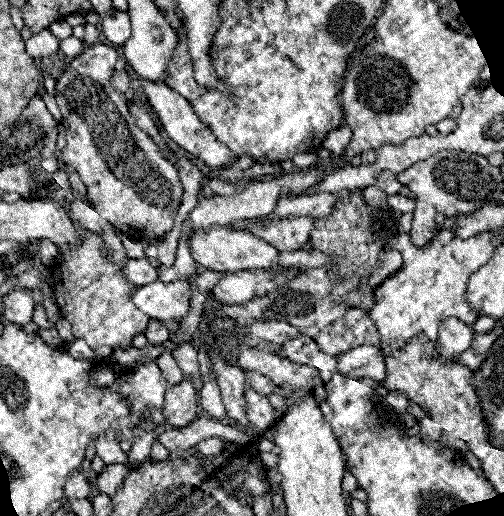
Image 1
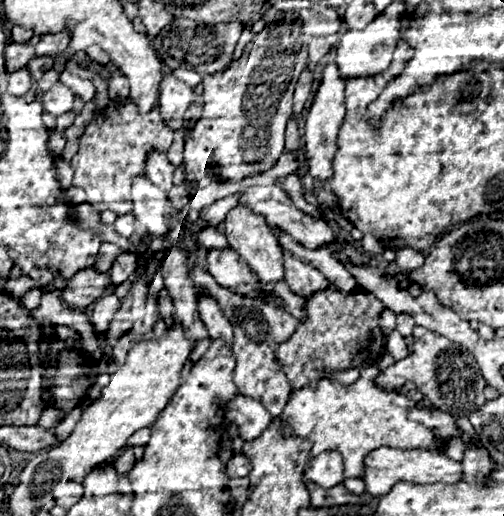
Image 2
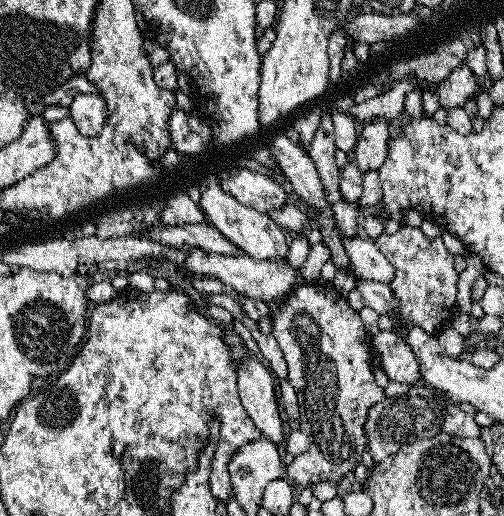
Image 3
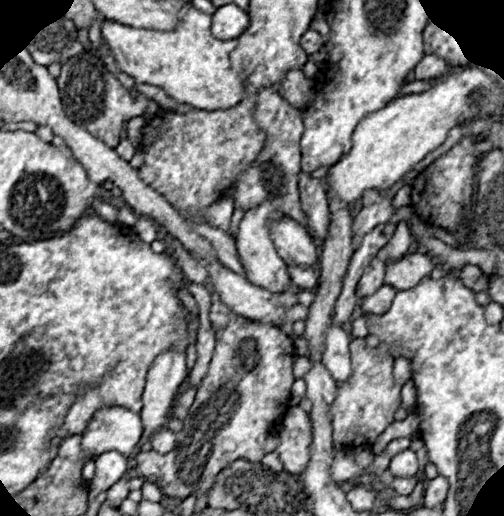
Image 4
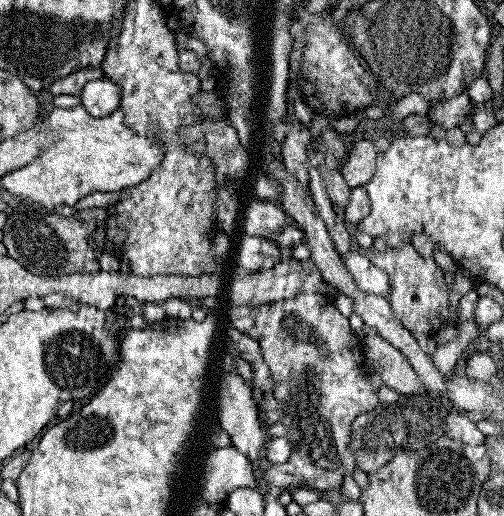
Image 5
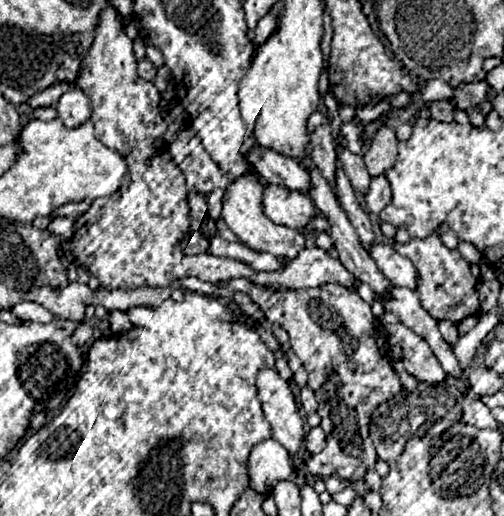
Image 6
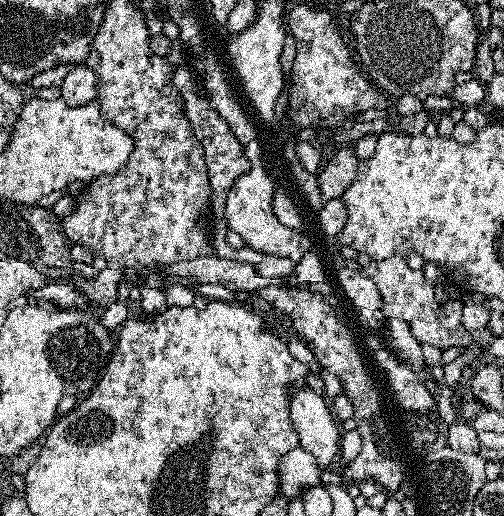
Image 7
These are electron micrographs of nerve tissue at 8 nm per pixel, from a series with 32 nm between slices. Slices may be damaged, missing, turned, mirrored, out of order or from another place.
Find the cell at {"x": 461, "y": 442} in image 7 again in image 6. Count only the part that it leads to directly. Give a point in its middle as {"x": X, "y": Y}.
{"x": 475, "y": 413}

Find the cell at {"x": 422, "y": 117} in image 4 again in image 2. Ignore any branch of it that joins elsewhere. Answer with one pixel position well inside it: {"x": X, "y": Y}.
{"x": 127, "y": 397}

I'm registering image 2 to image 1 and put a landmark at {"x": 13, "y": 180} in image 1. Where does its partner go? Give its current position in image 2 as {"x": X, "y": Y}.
{"x": 155, "y": 17}

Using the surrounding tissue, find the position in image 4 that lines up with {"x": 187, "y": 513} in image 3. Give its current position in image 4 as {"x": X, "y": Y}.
{"x": 34, "y": 417}

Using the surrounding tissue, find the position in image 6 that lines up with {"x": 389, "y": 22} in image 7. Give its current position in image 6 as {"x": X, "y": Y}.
{"x": 420, "y": 6}

